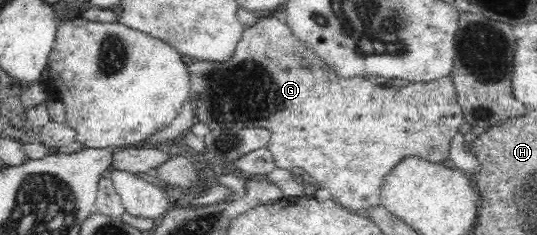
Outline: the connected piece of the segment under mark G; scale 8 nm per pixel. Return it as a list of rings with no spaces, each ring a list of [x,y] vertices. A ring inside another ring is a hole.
[[[266,17],[260,19],[256,24],[246,27],[236,44],[234,55],[226,61],[202,61],[196,60],[188,66],[189,81],[191,87],[189,90],[188,100],[192,100],[196,120],[204,123],[212,130],[236,130],[238,128],[266,128],[270,132],[269,143],[267,144],[268,152],[272,154],[272,162],[274,167],[291,171],[294,167],[299,167],[308,173],[310,178],[314,180],[320,188],[326,189],[331,193],[331,197],[337,202],[344,204],[344,207],[356,212],[356,214],[367,215],[370,208],[380,205],[380,192],[385,179],[385,175],[400,162],[400,159],[413,155],[419,159],[434,163],[446,163],[448,160],[448,150],[450,149],[450,139],[457,134],[458,127],[463,124],[462,110],[458,106],[455,95],[455,85],[451,77],[445,76],[432,82],[415,82],[404,89],[396,90],[392,87],[379,87],[372,84],[368,78],[340,78],[336,71],[332,70],[327,63],[320,60],[312,49],[309,49],[305,43],[301,43],[297,39],[292,30],[286,23],[282,23],[276,17]]]

